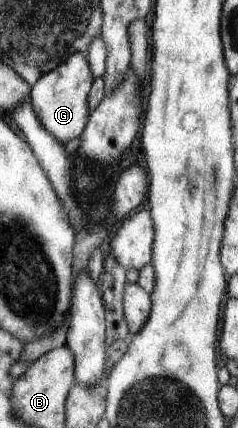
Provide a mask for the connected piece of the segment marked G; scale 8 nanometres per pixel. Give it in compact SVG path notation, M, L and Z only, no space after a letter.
M76 52L32 84L31 104L38 119L63 144L75 137L81 137L92 117L91 109L88 108L88 93L93 81L93 72L86 54Z

